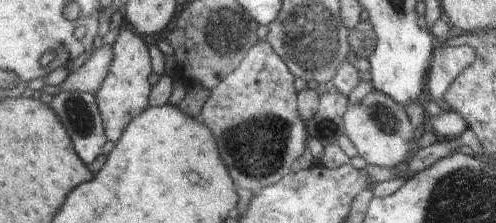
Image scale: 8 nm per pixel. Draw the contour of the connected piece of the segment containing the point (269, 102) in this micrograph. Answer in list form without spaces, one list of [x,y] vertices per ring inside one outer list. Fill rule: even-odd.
[[[266,38],[256,40],[244,62],[211,92],[201,122],[217,136],[217,148],[237,186],[257,194],[257,188],[275,184],[289,174],[293,162],[303,154],[308,130],[297,114],[292,71],[270,42]]]

